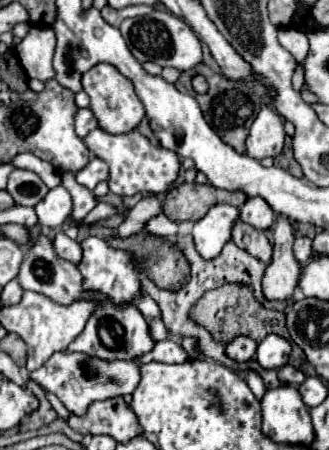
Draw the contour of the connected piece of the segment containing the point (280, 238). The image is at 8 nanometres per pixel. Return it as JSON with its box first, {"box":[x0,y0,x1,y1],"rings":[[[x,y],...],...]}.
{"box":[264,215,300,299],"rings":[[[276,215],[274,227],[274,255],[272,263],[264,273],[264,295],[266,299],[290,299],[298,287],[300,269],[296,269],[296,259],[292,255],[292,243],[296,239],[296,229],[292,221],[284,215]]]}

